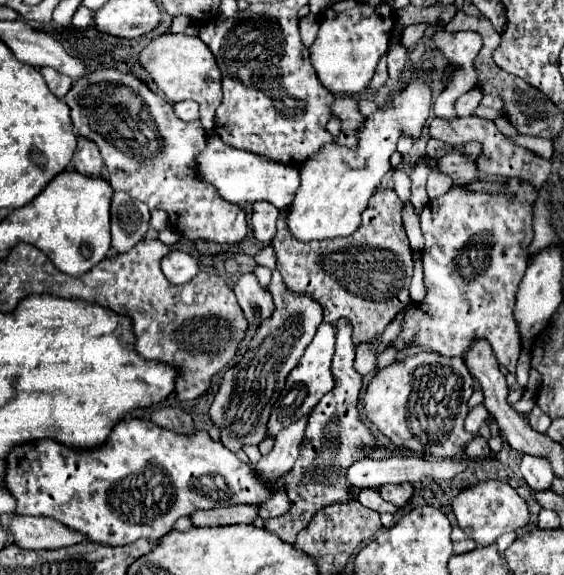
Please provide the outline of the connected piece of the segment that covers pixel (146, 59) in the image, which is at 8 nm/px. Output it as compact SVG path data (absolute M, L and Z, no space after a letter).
M162 34L152 40L140 54L140 64L148 70L156 86L166 94L170 102L182 102L186 98L200 104L200 122L206 130L214 128L214 114L222 102L222 76L216 66L216 58L210 48L198 38L188 34Z

